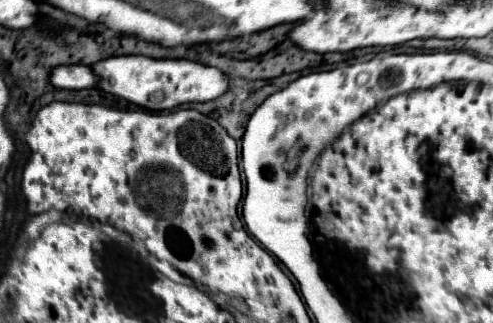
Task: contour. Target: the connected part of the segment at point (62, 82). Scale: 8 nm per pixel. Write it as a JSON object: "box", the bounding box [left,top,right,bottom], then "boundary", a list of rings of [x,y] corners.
{"box":[51,65,99,89],"boundary":[[[63,65],[51,73],[51,83],[59,89],[93,89],[99,85],[99,75],[91,65]]]}

